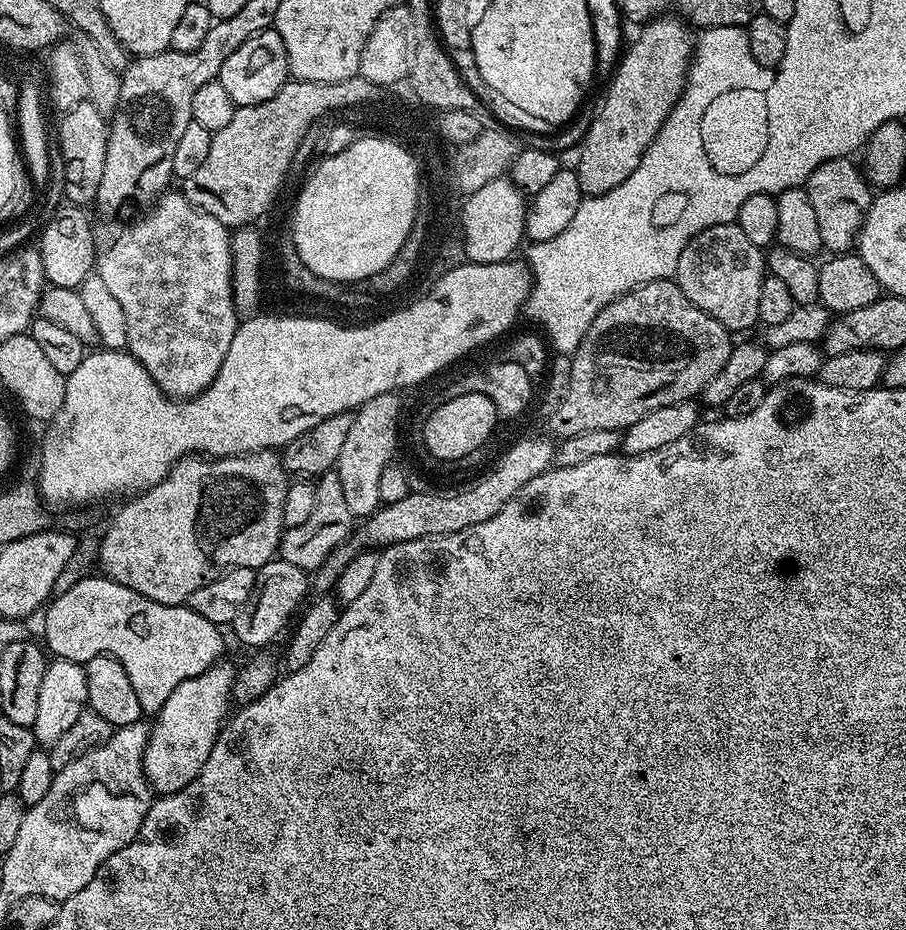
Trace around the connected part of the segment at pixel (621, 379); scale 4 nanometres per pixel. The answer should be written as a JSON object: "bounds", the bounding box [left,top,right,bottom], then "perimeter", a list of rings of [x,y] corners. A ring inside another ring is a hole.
{"bounds":[547,279,733,440],"perimeter":[[[675,279],[637,284],[596,315],[578,350],[572,353],[569,389],[562,404],[547,417],[548,428],[553,432],[551,435],[565,440],[574,434],[583,434],[585,430],[620,432],[662,406],[691,401],[699,397],[706,382],[726,366],[733,347],[733,333],[724,328],[722,322],[710,318],[710,314],[698,310],[698,306],[682,294]]]}

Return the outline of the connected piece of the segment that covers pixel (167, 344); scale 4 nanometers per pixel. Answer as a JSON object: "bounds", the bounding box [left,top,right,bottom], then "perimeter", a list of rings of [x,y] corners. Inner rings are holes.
{"bounds":[94,190,238,398],"perimeter":[[[180,190],[165,192],[149,212],[152,213],[142,217],[137,224],[130,225],[125,232],[118,233],[112,241],[102,241],[102,239],[99,241],[94,268],[100,274],[102,281],[106,282],[107,289],[114,294],[115,298],[118,298],[119,305],[125,311],[127,351],[132,353],[132,357],[144,367],[146,374],[150,374],[150,378],[166,395],[173,398],[196,396],[202,390],[206,390],[206,386],[210,386],[210,382],[214,382],[214,378],[222,366],[222,358],[226,358],[226,350],[230,350],[230,341],[234,339],[236,333],[238,309],[232,298],[232,237],[230,229],[222,222],[218,222],[218,218],[210,218],[210,214],[195,208]]]}

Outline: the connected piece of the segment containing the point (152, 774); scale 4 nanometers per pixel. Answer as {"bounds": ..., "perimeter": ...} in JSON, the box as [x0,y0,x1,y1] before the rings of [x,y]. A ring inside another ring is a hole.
{"bounds":[144,663,237,796],"perimeter":[[[224,663],[211,664],[202,674],[186,678],[155,713],[156,725],[149,727],[144,751],[144,773],[153,793],[169,796],[190,786],[206,766],[206,758],[210,758],[210,750],[229,715],[228,704],[236,681],[237,669]]]}

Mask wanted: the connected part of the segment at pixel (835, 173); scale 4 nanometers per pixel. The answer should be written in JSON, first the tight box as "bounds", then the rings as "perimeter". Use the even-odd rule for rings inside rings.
{"bounds":[806,156,874,254],"perimeter":[[[847,156],[822,162],[814,174],[810,174],[806,191],[810,203],[814,205],[814,215],[818,217],[818,231],[822,234],[824,248],[832,254],[844,254],[857,243],[860,228],[872,205],[874,195],[865,173],[852,165]]]}

